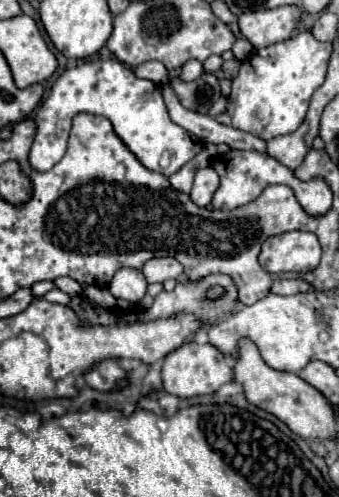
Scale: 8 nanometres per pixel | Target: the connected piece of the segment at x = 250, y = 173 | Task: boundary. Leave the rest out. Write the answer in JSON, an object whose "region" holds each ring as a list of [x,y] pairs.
{"region":[[[228,151],[222,157],[216,157],[214,163],[210,163],[210,167],[214,167],[214,171],[220,175],[220,187],[216,189],[214,197],[212,197],[212,207],[214,209],[234,209],[234,207],[244,207],[246,203],[252,203],[254,199],[258,199],[258,195],[262,195],[262,191],[268,185],[288,185],[292,187],[298,177],[284,167],[282,163],[278,163],[272,157],[264,157],[256,151]]]}

